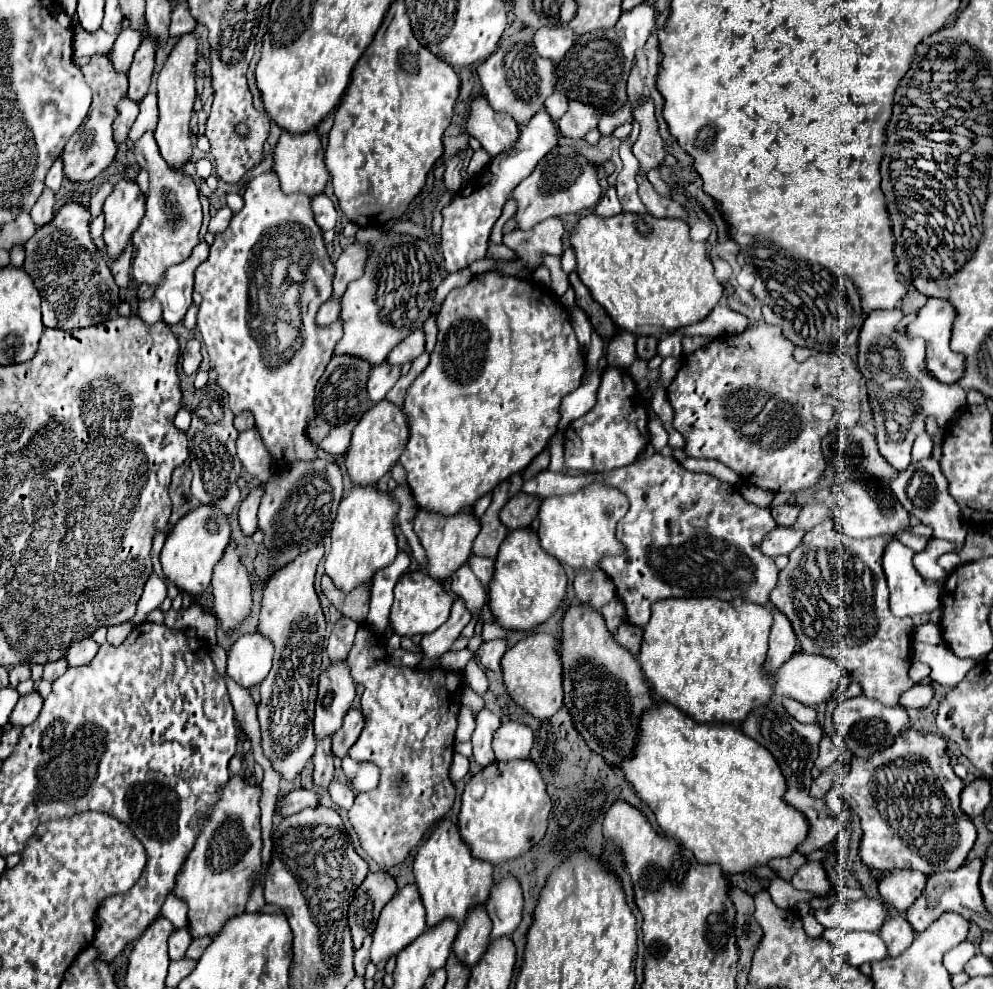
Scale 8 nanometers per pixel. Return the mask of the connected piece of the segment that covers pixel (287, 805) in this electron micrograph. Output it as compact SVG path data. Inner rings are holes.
M293 789L281 797L281 801L275 805L275 813L281 817L295 815L307 807L317 807L317 793L307 791L307 789Z

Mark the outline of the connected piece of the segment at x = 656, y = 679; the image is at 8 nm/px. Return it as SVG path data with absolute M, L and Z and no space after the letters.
M661 599L651 607L651 619L643 627L639 665L651 693L669 701L701 723L741 723L751 709L765 705L773 695L773 677L765 675L763 661L773 625L771 607L749 603L747 599Z

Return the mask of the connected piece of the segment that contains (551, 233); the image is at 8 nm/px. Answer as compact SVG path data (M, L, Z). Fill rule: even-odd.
M547 219L529 231L515 229L503 235L503 243L515 251L523 263L537 269L543 263L543 255L561 255L563 235L563 223L559 219Z

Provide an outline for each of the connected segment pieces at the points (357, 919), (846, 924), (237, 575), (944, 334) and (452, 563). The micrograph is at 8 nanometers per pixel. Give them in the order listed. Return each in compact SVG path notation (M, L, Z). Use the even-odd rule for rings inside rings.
M375 871L365 877L357 887L355 897L349 905L349 927L355 949L361 947L363 939L375 931L381 909L397 893L397 883L387 871Z
M869 897L845 901L843 905L833 905L827 911L815 911L815 919L823 927L837 927L845 931L879 931L885 917L885 905Z
M233 539L213 571L211 591L213 591L213 613L221 621L223 629L227 631L235 629L251 613L253 597L249 571L241 563L241 555Z
M927 299L927 303L917 311L917 319L907 325L909 337L923 337L927 343L925 361L921 365L921 371L939 383L957 383L965 371L965 357L961 353L953 353L949 347L951 339L951 325L955 321L955 311L945 299Z
M419 509L413 519L413 531L419 537L427 555L427 575L431 575L437 581L447 581L471 557L473 539L477 537L477 531L479 531L479 521L467 509L451 517L443 517L443 515L427 513Z

